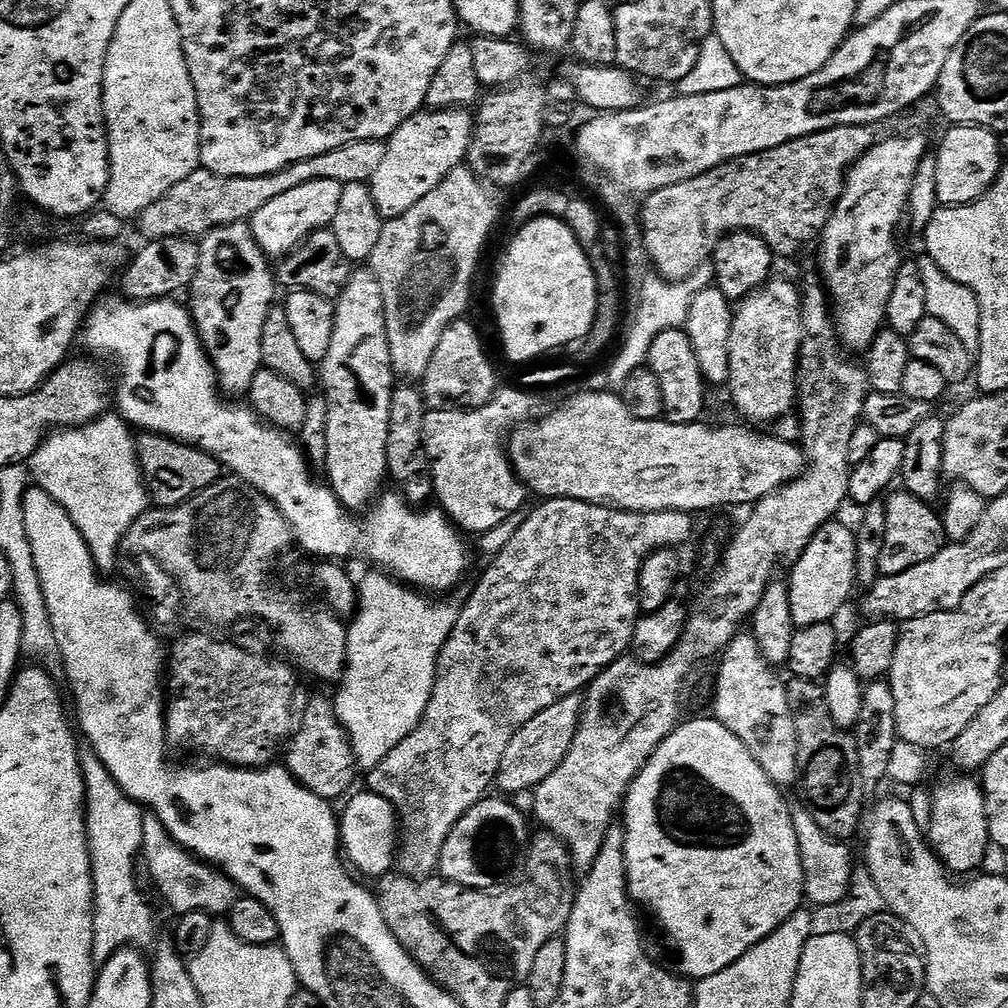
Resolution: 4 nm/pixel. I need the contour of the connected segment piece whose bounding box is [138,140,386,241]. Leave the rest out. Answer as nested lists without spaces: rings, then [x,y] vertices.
[[[359,140],[350,142],[338,150],[330,150],[318,158],[303,160],[291,164],[288,168],[278,170],[265,176],[239,176],[226,178],[218,174],[210,174],[203,166],[197,168],[190,178],[182,178],[174,190],[170,190],[154,206],[146,206],[138,218],[140,232],[145,241],[187,236],[202,238],[207,232],[212,232],[222,226],[243,224],[251,221],[262,206],[266,206],[273,198],[279,198],[290,190],[295,190],[306,182],[329,180],[339,184],[368,184],[382,158],[386,154],[386,143],[382,140]]]

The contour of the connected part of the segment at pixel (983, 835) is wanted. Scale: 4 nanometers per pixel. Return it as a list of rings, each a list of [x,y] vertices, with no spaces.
[[[960,774],[955,777],[957,780],[948,780],[945,784],[940,784],[936,788],[936,793],[932,796],[932,817],[929,818],[928,824],[926,820],[926,839],[932,849],[933,852],[936,854],[937,860],[944,866],[945,869],[949,873],[956,874],[955,872],[968,872],[964,874],[972,874],[977,871],[976,868],[979,866],[980,863],[984,860],[984,855],[987,854],[988,848],[990,849],[990,841],[988,839],[988,819],[986,818],[986,802],[984,801],[984,790],[983,787],[979,783],[976,784],[974,781],[975,779],[969,778],[967,775]]]

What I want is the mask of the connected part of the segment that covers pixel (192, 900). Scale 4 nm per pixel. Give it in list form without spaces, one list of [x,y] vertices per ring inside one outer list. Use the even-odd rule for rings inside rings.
[[[151,814],[145,815],[142,822],[142,864],[148,867],[149,878],[156,883],[161,898],[176,911],[177,917],[201,912],[213,918],[224,918],[238,898],[237,886],[230,877],[177,844],[166,826]]]

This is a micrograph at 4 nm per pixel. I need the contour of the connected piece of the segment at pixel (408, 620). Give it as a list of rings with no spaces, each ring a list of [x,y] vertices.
[[[372,570],[372,573],[358,584],[358,607],[351,617],[348,629],[348,661],[344,667],[344,674],[339,681],[336,696],[334,695],[334,707],[336,709],[336,717],[340,720],[340,725],[348,733],[348,740],[352,743],[354,750],[354,758],[356,759],[357,769],[361,773],[367,774],[371,772],[374,766],[378,766],[378,762],[382,762],[382,758],[386,758],[386,754],[390,754],[390,750],[394,750],[394,746],[398,746],[398,742],[402,742],[408,735],[418,726],[418,722],[422,718],[422,714],[426,714],[426,706],[429,705],[430,698],[434,690],[434,682],[436,681],[436,667],[438,666],[438,658],[442,646],[446,646],[446,638],[450,638],[450,634],[454,630],[454,626],[458,622],[458,614],[460,613],[462,604],[458,599],[448,600],[452,598],[429,598],[427,595],[421,594],[419,591],[413,590],[398,580],[393,580],[391,576],[380,570]]]

